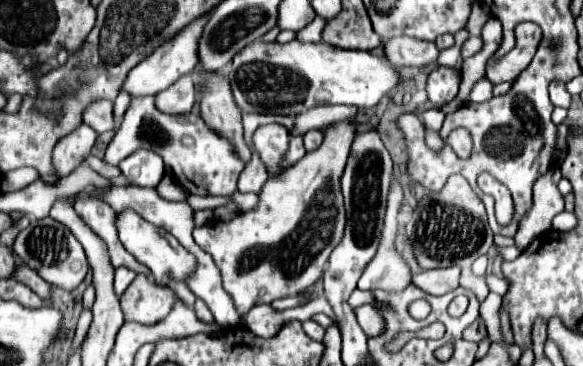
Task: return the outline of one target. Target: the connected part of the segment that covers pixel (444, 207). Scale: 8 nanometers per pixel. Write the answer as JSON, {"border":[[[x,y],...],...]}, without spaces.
{"border":[[[452,175],[444,189],[438,193],[426,193],[424,199],[418,203],[418,207],[414,209],[414,215],[410,219],[410,223],[428,223],[428,231],[420,233],[418,229],[418,237],[412,239],[412,247],[416,253],[416,259],[420,263],[422,269],[434,269],[434,267],[450,267],[450,265],[458,265],[462,267],[462,277],[460,277],[460,285],[474,291],[476,297],[480,301],[486,299],[488,295],[488,285],[484,281],[484,277],[476,277],[470,271],[470,265],[480,257],[486,255],[488,249],[492,247],[492,229],[488,227],[488,219],[486,219],[486,209],[482,205],[482,201],[476,197],[476,193],[472,191],[472,187],[468,185],[468,181],[462,175]]]}

